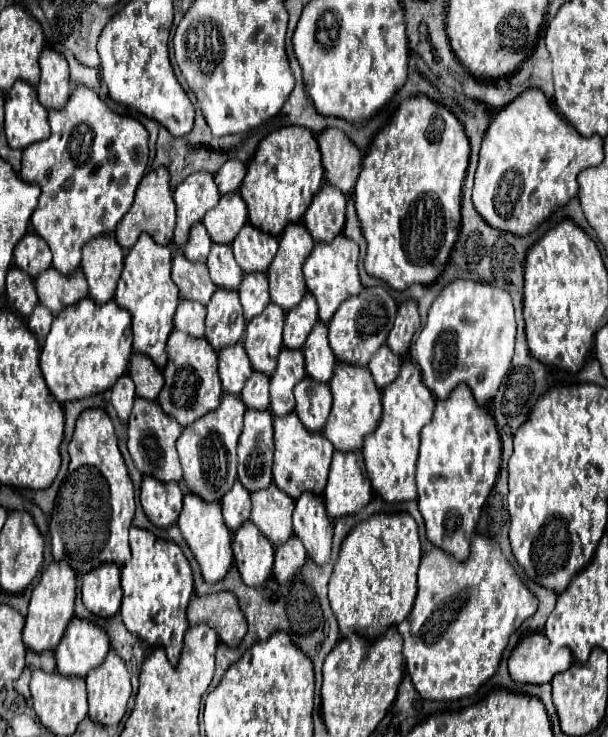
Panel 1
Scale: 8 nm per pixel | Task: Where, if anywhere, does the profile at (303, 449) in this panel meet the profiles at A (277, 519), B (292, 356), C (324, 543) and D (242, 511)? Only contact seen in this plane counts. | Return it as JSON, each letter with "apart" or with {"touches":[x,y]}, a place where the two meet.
{"A":{"touches":[284,491]},"B":{"touches":[283,415]},"C":{"touches":[308,491]},"D":"apart"}

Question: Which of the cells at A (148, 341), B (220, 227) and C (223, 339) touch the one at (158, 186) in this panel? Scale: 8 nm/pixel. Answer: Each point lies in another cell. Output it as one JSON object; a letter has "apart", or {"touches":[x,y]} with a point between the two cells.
{"A":{"touches":[152,239]},"B":"apart","C":"apart"}

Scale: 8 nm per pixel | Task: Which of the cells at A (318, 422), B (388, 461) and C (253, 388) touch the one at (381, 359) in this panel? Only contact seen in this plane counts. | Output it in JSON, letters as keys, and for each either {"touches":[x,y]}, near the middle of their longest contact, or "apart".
{"A":"apart","B":{"touches":[396,376]},"C":"apart"}

